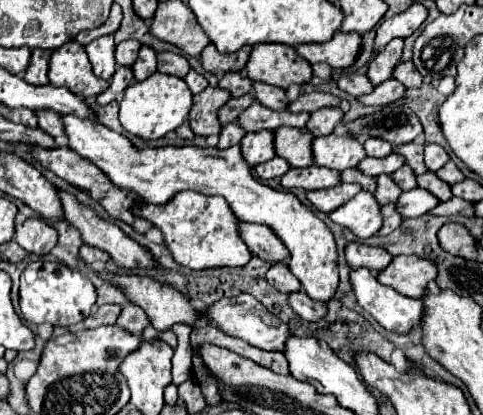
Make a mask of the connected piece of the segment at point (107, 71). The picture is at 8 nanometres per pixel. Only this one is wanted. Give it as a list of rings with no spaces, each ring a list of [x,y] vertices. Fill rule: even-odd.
[[[105,35],[99,37],[95,41],[91,41],[85,47],[89,61],[93,65],[93,73],[101,79],[111,79],[111,75],[117,69],[117,61],[115,61],[115,41],[113,35]]]

